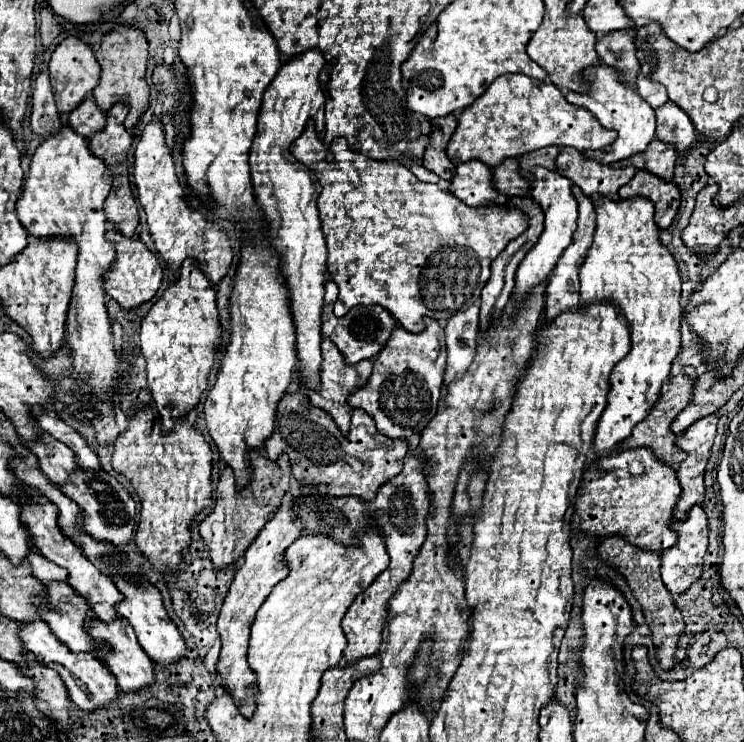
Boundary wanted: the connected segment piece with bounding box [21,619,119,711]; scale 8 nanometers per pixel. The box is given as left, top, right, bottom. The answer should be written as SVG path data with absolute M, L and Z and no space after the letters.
M37 619L37 623L29 623L29 625L21 625L21 641L25 643L25 647L35 655L35 659L45 665L55 669L67 691L71 701L83 709L83 711L93 711L97 707L103 707L111 701L115 701L119 697L119 685L117 679L113 677L113 673L109 671L109 667L105 663L101 663L101 659L97 659L93 653L73 653L69 651L69 647L65 647L65 643L61 643L55 633L49 629L49 625L41 619Z

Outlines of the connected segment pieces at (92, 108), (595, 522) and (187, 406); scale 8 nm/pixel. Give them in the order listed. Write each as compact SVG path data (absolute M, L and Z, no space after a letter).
M87 97L69 113L69 125L79 135L89 137L91 133L97 133L101 131L101 127L105 127L105 111L101 111L99 105L91 97Z
M649 447L621 449L595 461L591 469L585 469L571 527L577 529L581 521L581 529L589 535L623 535L637 547L661 551L677 543L671 523L679 497L681 485L669 463L653 455Z
M185 259L179 277L163 291L161 299L153 303L139 331L141 355L147 361L147 383L165 431L173 429L173 423L181 421L181 417L199 403L201 393L207 389L207 377L213 367L219 335L215 289L201 271L199 261Z

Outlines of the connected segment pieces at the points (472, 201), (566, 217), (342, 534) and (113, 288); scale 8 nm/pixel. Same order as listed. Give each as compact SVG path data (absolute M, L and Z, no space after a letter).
M469 161L461 163L455 169L455 175L451 179L451 193L457 195L467 205L505 205L507 195L499 193L493 185L493 171L485 163Z
M535 167L533 169L535 175L535 183L531 189L533 199L541 205L543 213L545 213L545 229L537 241L537 245L525 255L525 259L521 261L519 269L517 269L517 277L515 277L515 289L511 295L511 305L513 311L511 315L517 315L517 311L521 309L521 305L527 301L527 295L531 295L531 291L535 287L545 287L547 285L547 277L551 273L551 269L555 267L557 259L561 257L561 253L565 251L565 247L571 243L571 237L575 233L575 221L577 221L577 201L573 197L571 191L571 181L565 179L563 175L559 175L557 171L549 171L543 167Z
M409 445L409 453L403 461L403 469L397 477L389 479L379 491L373 501L361 501L357 497L331 497L327 493L327 485L301 485L301 493L297 497L297 517L303 521L303 529L309 535L325 533L333 541L343 545L357 543L357 531L375 527L381 529L385 537L385 547L391 557L389 567L377 575L377 579L351 603L343 617L343 631L349 645L343 651L347 663L353 663L363 657L371 657L377 653L381 643L381 629L387 619L389 599L397 593L399 585L405 583L411 575L413 557L417 555L425 535L427 535L427 515L429 515L429 489L427 479L423 473L423 459L415 455L415 447Z
M111 229L107 233L107 237L115 243L115 261L111 263L109 271L105 271L105 279L103 279L103 285L105 285L105 291L123 307L123 309L133 309L133 307L139 307L141 303L149 301L159 285L161 285L161 277L163 277L163 269L161 269L161 263L157 259L155 253L151 253L147 249L147 245L139 239L129 239L125 235L121 235L117 229Z

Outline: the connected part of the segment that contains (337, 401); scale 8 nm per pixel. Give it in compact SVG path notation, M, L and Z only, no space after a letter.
M323 339L321 349L323 349L323 361L321 361L321 369L319 369L321 387L319 387L319 389L309 389L309 387L301 385L301 365L299 365L299 361L297 361L295 371L293 371L293 381L299 383L299 391L301 391L303 395L307 395L307 399L309 399L315 407L325 409L325 411L335 419L335 423L337 423L337 427L341 429L341 433L347 435L347 433L349 433L349 423L351 423L351 407L349 407L349 403L347 403L347 397L349 397L349 393L353 393L357 387L361 387L361 385L369 379L371 369L373 369L373 363L371 363L369 359L363 359L363 361L359 361L359 363L355 363L355 365L349 365L349 363L345 361L345 357L339 353L339 349L333 345L331 339Z

